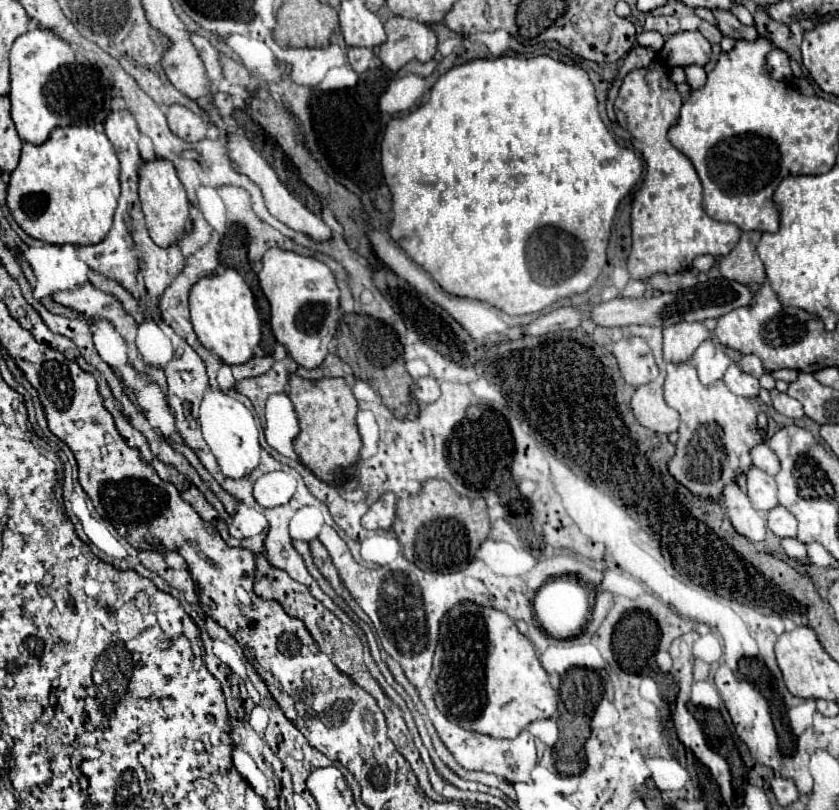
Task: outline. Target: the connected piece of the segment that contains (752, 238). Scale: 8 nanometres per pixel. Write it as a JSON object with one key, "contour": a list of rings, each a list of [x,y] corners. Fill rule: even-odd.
{"contour":[[[744,232],[736,248],[720,260],[720,274],[744,286],[760,286],[764,282],[764,264],[756,254],[760,232]]]}

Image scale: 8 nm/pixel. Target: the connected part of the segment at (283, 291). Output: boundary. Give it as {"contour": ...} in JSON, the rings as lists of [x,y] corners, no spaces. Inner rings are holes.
{"contour":[[[270,248],[262,258],[262,270],[258,274],[260,288],[270,302],[272,332],[276,340],[288,350],[288,354],[302,368],[322,366],[328,344],[336,332],[338,320],[338,286],[330,268],[314,258],[304,258],[294,252]]]}

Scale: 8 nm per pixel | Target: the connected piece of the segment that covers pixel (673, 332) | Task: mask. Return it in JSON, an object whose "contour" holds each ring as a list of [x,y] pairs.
{"contour":[[[680,322],[664,328],[664,360],[672,364],[688,362],[706,338],[710,338],[710,332],[702,322]]]}

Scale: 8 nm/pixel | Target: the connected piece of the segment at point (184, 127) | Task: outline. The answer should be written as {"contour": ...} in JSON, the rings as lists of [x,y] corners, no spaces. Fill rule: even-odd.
{"contour":[[[174,104],[166,110],[166,120],[170,132],[180,140],[200,142],[206,134],[206,120],[180,104]]]}

